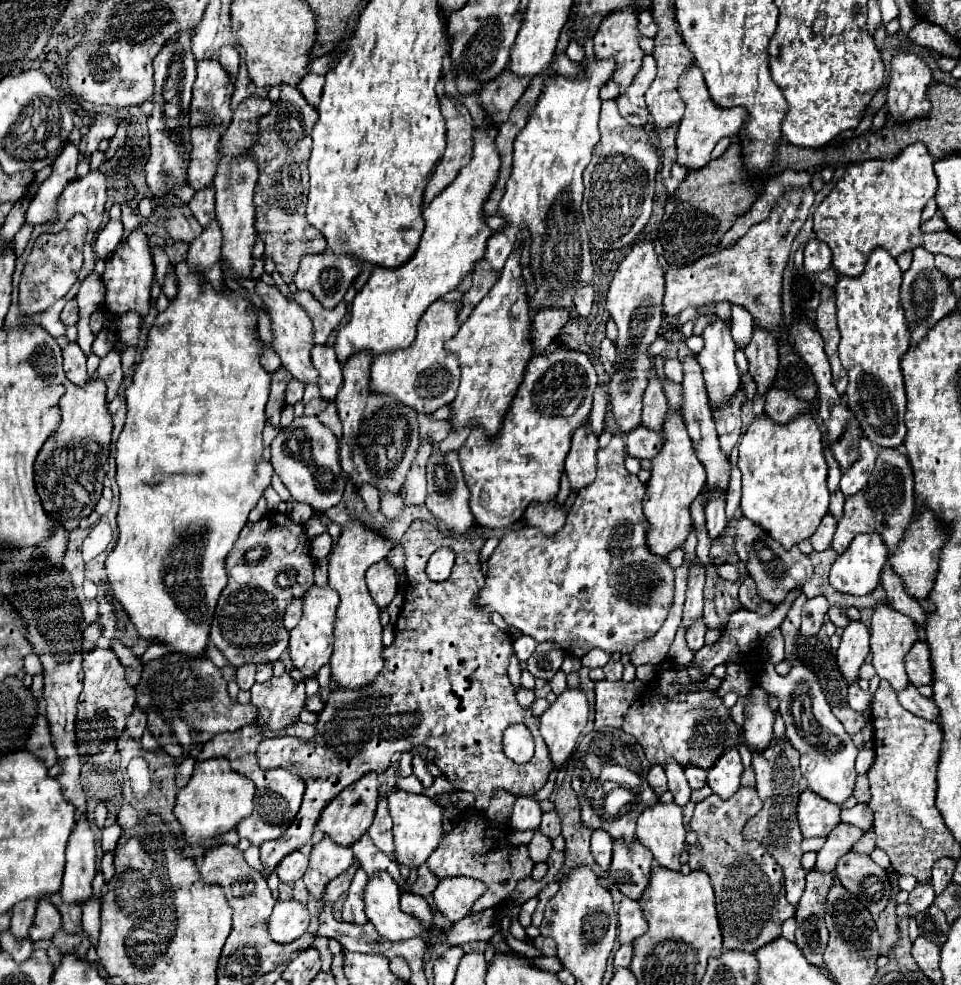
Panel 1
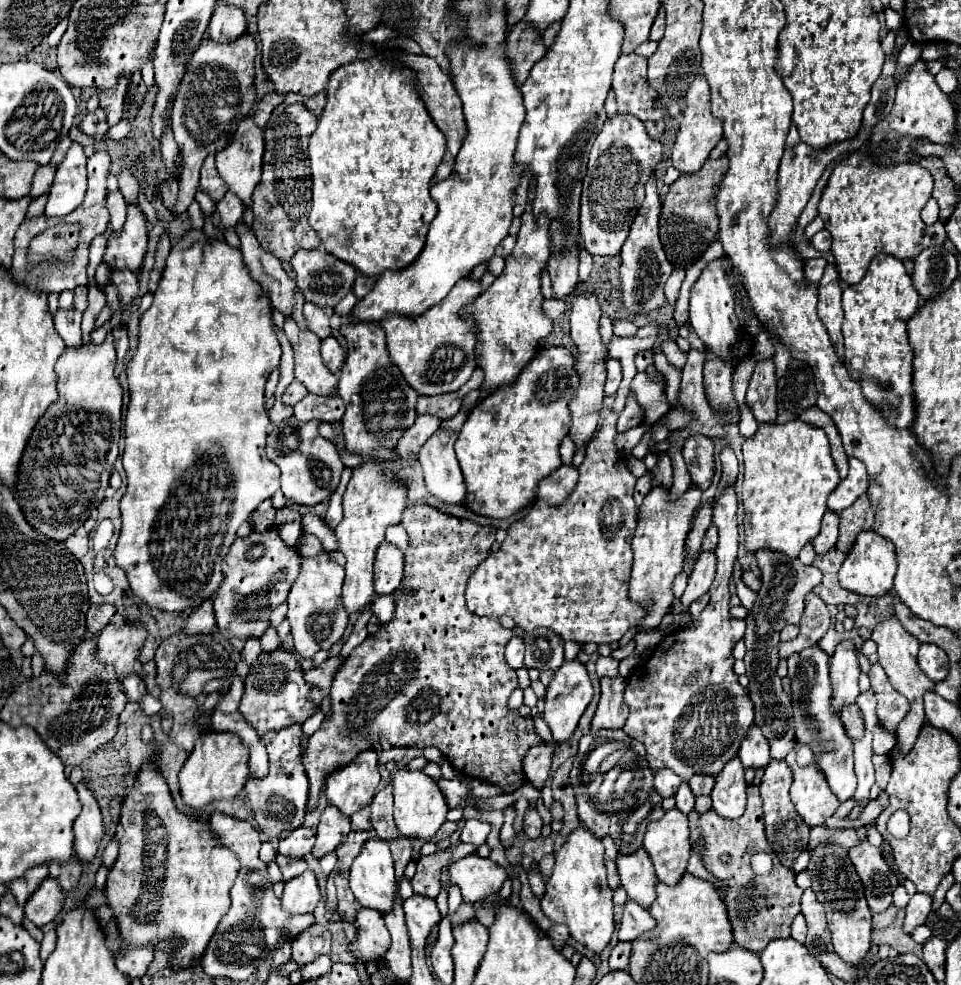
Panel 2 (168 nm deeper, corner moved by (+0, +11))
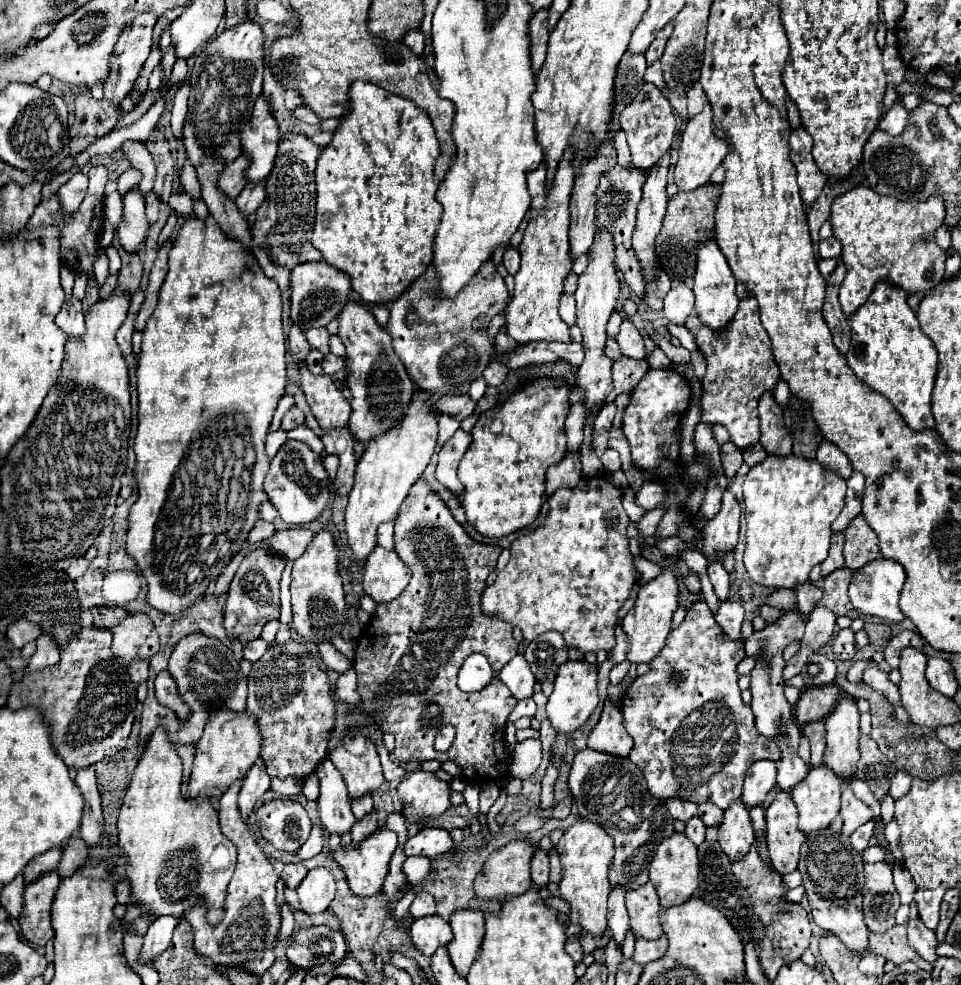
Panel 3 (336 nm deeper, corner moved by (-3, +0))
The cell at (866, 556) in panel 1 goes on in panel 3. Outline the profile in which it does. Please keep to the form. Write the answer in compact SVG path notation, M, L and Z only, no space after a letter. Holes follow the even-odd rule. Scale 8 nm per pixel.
M878 557L874 561L866 563L862 569L854 571L848 595L850 595L852 605L860 613L872 615L872 617L880 617L880 619L888 619L888 621L896 623L896 621L904 619L902 611L898 609L898 595L902 591L904 581L906 581L906 575L904 575L904 567L900 563L884 559L884 557Z

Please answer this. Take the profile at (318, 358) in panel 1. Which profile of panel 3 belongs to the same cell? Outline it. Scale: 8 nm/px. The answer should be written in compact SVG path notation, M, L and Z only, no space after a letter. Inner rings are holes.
M326 355L324 359L322 359L322 369L324 369L324 373L326 375L334 375L334 373L338 373L338 371L342 371L344 369L344 357L336 357L336 355Z

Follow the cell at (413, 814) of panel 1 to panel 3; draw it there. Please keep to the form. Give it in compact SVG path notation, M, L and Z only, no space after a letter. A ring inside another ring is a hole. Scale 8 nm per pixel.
M408 773L396 787L396 793L402 801L402 815L410 825L426 827L426 821L438 819L450 807L450 785L436 779L434 773Z

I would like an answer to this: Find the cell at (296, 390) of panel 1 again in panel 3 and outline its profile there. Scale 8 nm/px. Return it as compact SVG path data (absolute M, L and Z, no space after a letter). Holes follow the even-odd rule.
M290 409L290 411L284 415L284 419L282 419L282 427L290 431L290 429L302 425L304 419L306 419L306 415L304 415L300 409Z

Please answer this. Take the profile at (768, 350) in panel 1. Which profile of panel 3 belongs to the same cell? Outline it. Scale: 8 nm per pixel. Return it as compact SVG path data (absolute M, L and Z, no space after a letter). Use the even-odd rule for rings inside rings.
M770 391L762 393L760 397L758 417L760 417L760 445L766 449L766 453L790 455L792 437L784 427L782 409Z

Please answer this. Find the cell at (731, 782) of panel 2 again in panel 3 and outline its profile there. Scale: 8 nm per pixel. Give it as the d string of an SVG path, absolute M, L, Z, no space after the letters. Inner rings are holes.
M734 799L728 809L724 809L724 819L718 827L718 843L730 859L742 857L750 843L754 841L754 827L748 809L740 799Z

